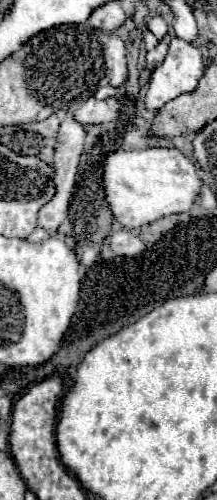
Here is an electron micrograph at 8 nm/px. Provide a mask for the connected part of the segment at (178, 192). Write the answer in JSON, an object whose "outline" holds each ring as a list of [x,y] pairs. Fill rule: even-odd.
{"outline":[[[151,147],[145,151],[115,151],[105,157],[103,165],[105,199],[111,205],[115,219],[125,229],[149,225],[161,217],[187,213],[201,193],[201,177],[193,159],[179,149]]]}

